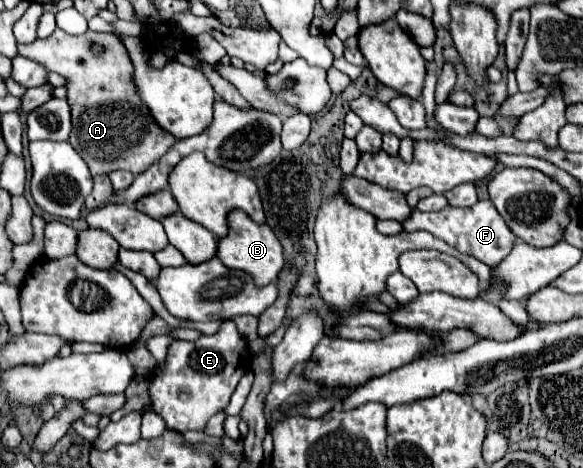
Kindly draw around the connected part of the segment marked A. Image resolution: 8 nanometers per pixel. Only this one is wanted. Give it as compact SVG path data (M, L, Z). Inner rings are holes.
M55 29L47 39L37 39L29 45L19 45L21 57L37 61L47 71L55 71L67 79L67 101L71 107L69 143L79 151L91 175L107 175L117 169L143 173L151 163L159 161L175 143L161 127L155 127L147 107L133 89L133 65L121 39L107 33L87 31L87 35L67 35ZM91 43L101 43L103 53L93 55Z

